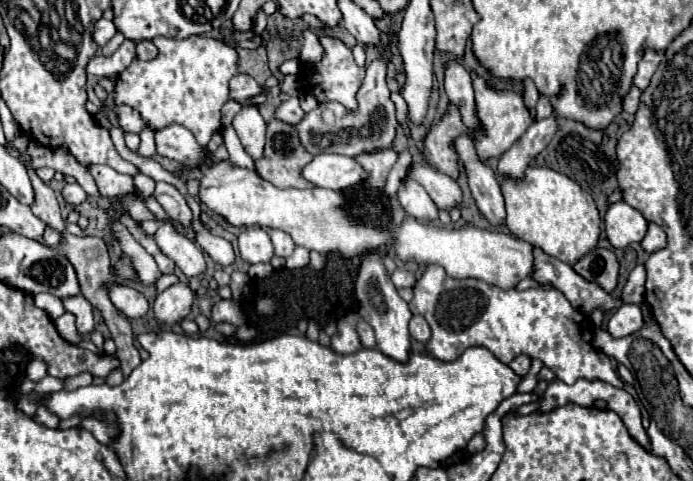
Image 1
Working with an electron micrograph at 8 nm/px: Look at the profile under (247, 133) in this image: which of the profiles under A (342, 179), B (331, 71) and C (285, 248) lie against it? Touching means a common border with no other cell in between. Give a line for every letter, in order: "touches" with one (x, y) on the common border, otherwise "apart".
A: apart
B: apart
C: apart

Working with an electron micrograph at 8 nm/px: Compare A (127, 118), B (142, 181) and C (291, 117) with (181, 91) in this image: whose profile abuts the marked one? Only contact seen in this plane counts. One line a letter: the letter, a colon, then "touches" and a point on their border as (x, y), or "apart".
A: touches (136, 111)
B: apart
C: apart

